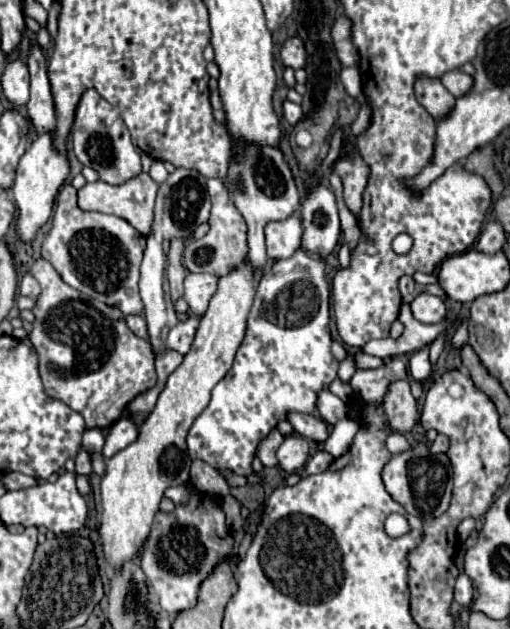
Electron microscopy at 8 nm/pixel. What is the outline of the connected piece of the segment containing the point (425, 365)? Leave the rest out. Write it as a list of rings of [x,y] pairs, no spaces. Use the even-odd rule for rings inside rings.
[[[425,345],[423,349],[415,351],[411,355],[411,361],[409,361],[409,369],[411,369],[411,377],[415,381],[425,381],[431,373],[431,365],[429,365],[429,345]]]

